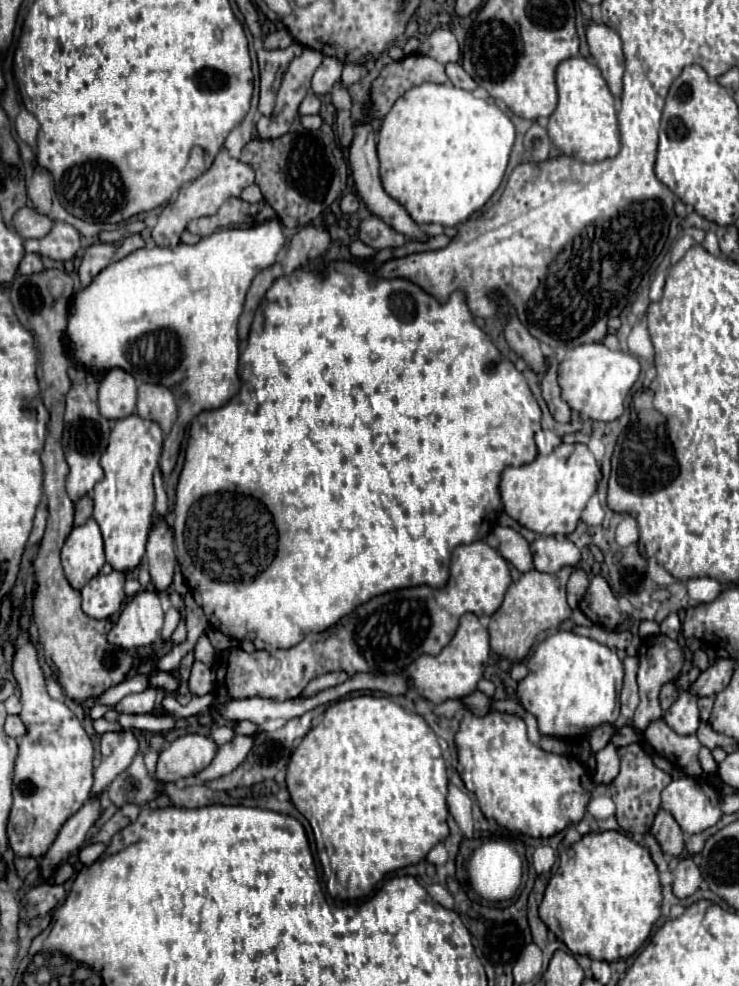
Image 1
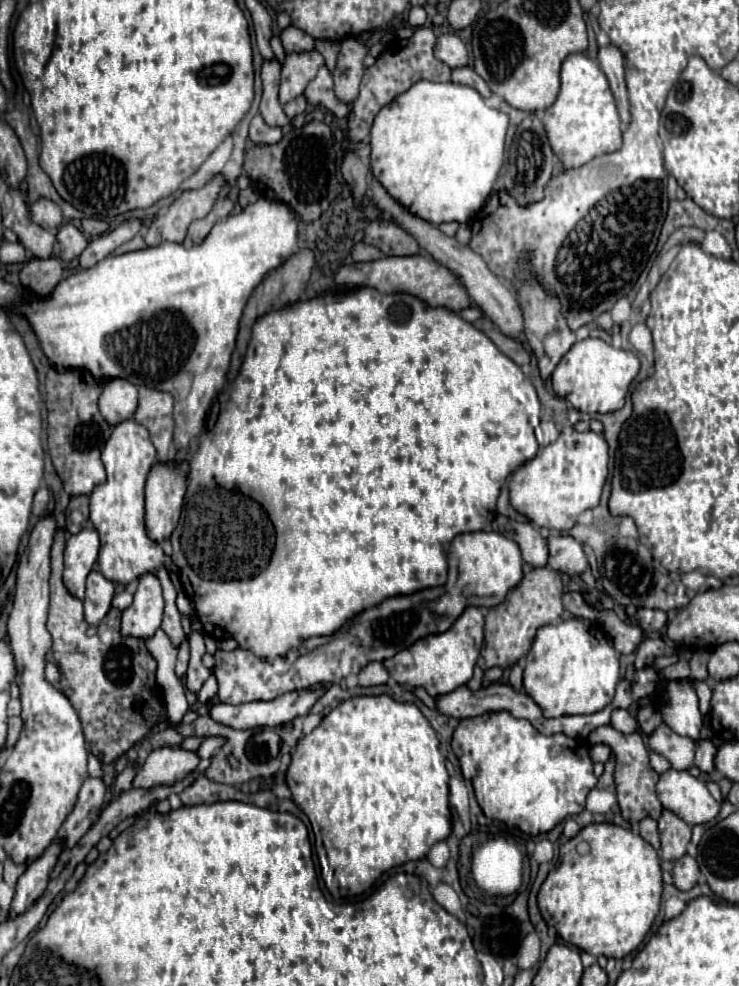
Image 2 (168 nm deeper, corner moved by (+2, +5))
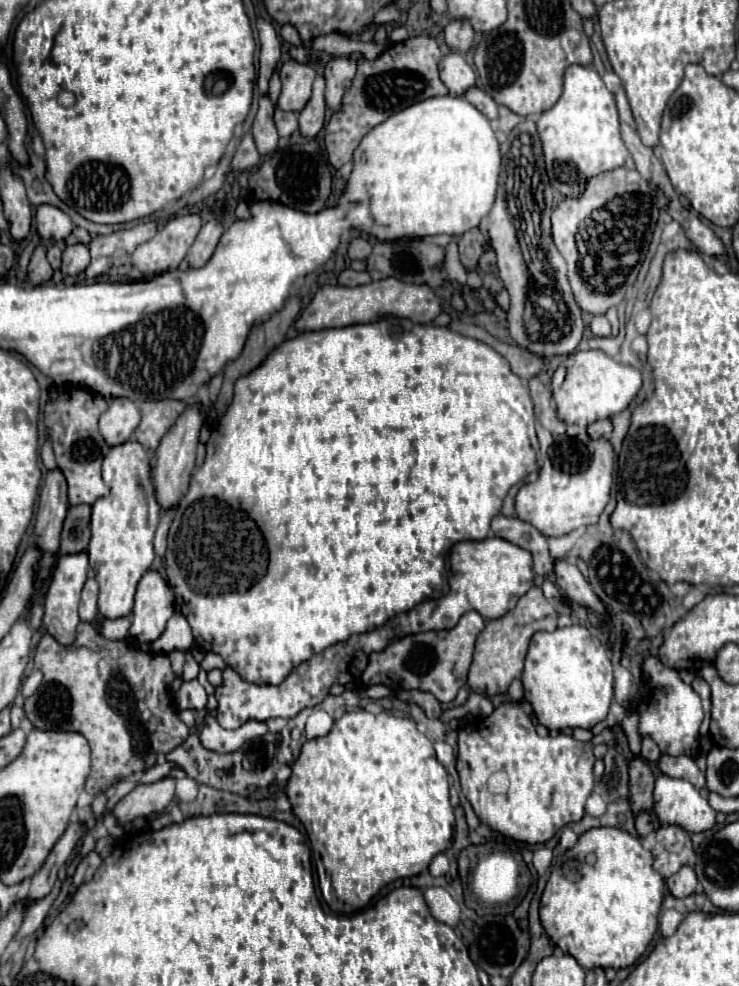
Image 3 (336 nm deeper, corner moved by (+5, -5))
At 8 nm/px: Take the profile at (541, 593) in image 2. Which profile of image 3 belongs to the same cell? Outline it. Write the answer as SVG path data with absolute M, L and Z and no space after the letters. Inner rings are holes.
M536 585L530 587L530 591L522 599L518 599L518 603L512 611L508 611L506 615L502 615L498 619L488 621L486 627L482 629L482 633L478 635L474 661L472 661L472 667L468 673L470 689L476 693L486 693L490 697L504 693L508 689L508 685L512 683L512 679L522 675L530 637L536 631L554 631L556 621L558 621L558 613L556 613L552 601L548 601L542 595L540 587L536 587ZM482 657L484 657L484 663L482 663Z

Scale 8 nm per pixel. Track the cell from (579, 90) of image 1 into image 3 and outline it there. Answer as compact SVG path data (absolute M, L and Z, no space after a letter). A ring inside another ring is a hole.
M570 65L566 69L564 91L558 103L540 115L538 135L544 147L546 173L552 187L562 195L580 195L590 177L622 167L628 159L628 149L620 139L614 95L592 67Z

